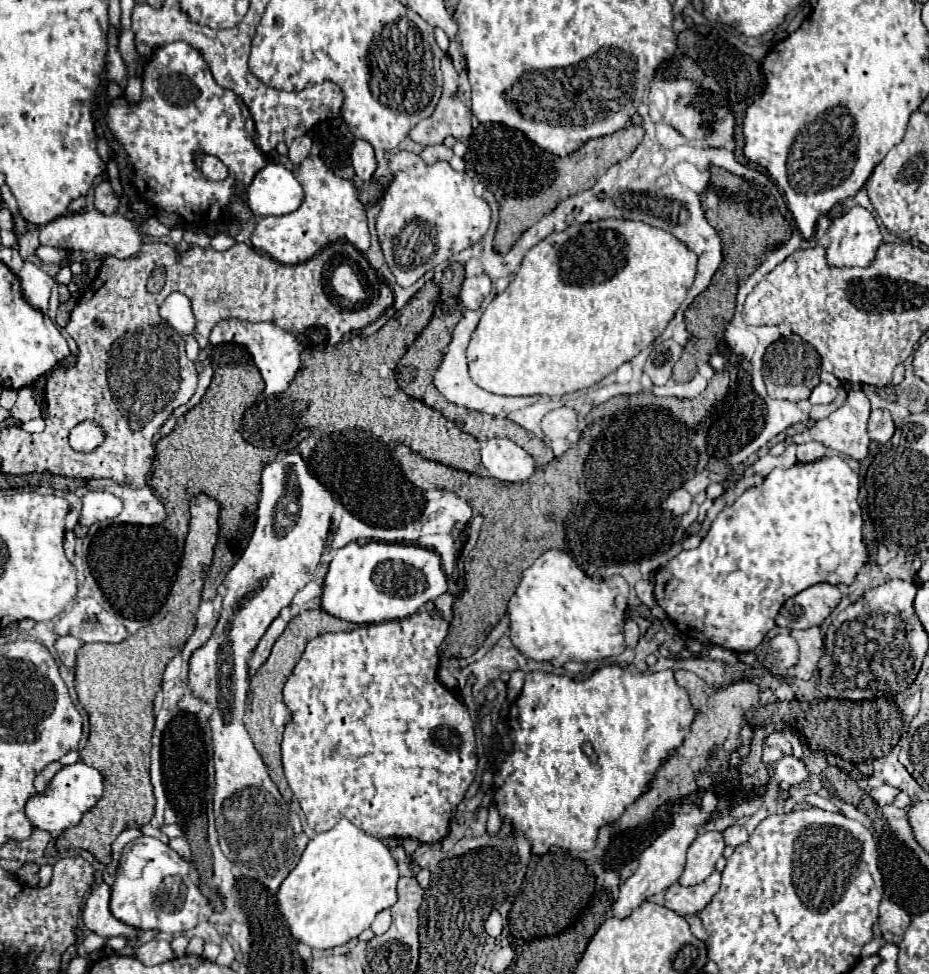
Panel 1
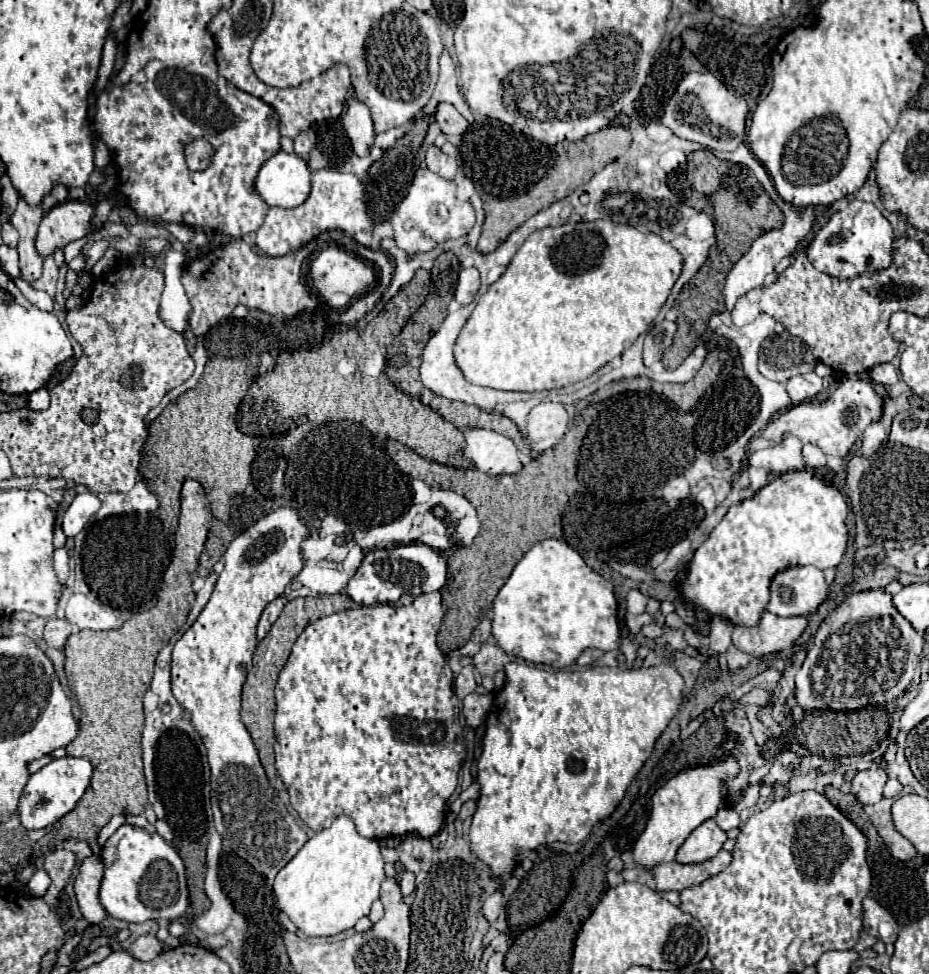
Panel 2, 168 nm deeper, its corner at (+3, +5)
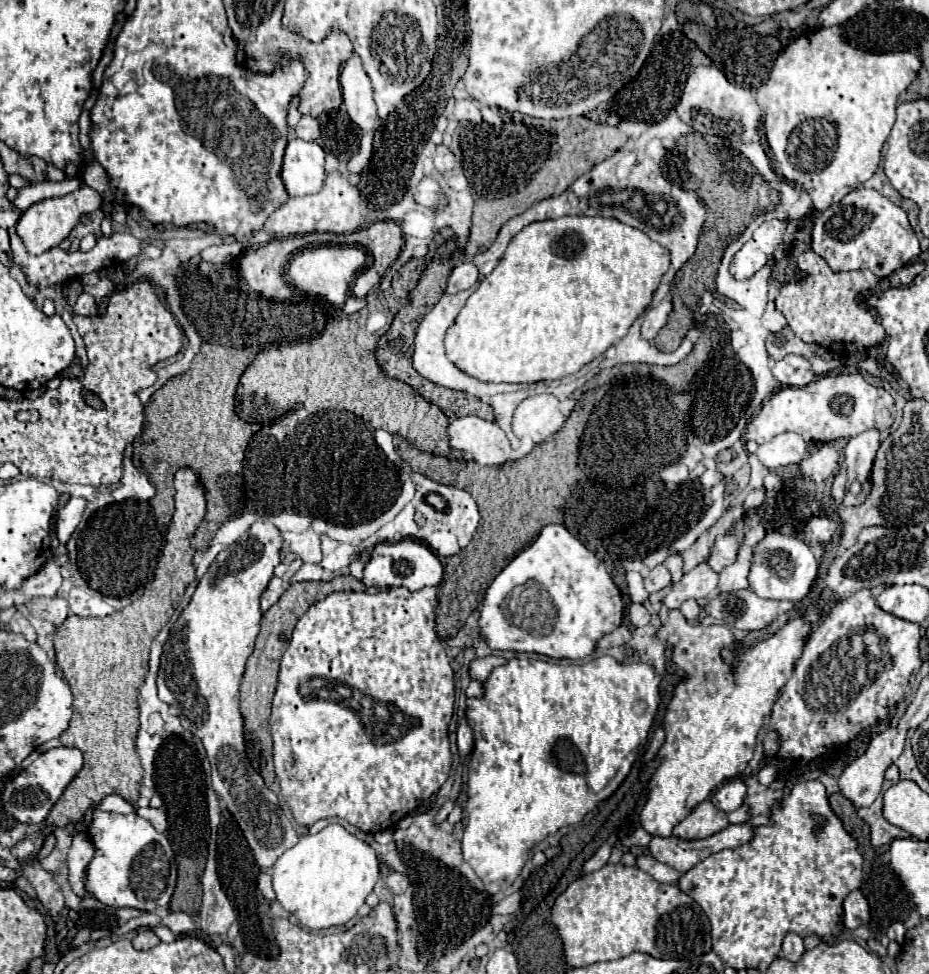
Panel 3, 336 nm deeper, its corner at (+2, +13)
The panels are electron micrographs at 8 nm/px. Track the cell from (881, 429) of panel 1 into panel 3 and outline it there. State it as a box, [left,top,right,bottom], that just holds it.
[845,429,879,505]

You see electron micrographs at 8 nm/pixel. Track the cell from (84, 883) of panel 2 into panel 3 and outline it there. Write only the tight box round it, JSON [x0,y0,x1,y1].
[67,833,95,897]

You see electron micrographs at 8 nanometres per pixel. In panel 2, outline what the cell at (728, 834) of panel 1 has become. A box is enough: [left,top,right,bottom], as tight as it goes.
[714,807,740,831]

